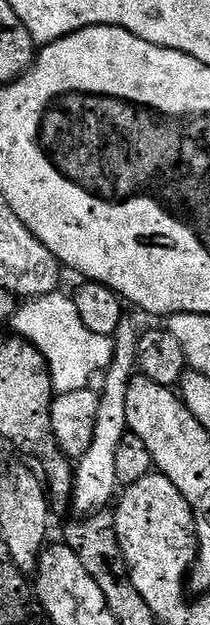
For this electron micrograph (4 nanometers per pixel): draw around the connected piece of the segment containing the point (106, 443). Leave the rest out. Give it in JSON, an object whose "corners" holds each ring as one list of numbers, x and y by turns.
{"corners":[[131,319,121,321,114,340,113,361,110,362,108,369,104,370,106,389,99,396,94,439,90,439,90,447,86,447,86,451,74,465,70,505,71,508,76,508,77,514,80,515,101,512,107,506,104,504,108,500,111,502,118,493,118,470,115,462,117,462,118,443,122,443,125,433,129,432,126,419,126,391,130,387,136,369,136,345,140,341,140,333,135,323]]}

